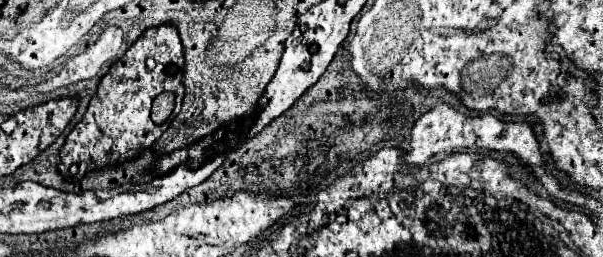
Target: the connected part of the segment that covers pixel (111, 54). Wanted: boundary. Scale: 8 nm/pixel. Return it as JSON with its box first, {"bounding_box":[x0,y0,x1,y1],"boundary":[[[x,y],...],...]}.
{"bounding_box":[35,26,123,92],"boundary":[[[107,26],[99,40],[89,46],[83,54],[69,60],[69,68],[63,68],[51,82],[35,86],[37,92],[51,92],[61,86],[77,84],[79,80],[89,80],[99,74],[107,60],[113,60],[123,44],[123,32],[117,26]]]}

